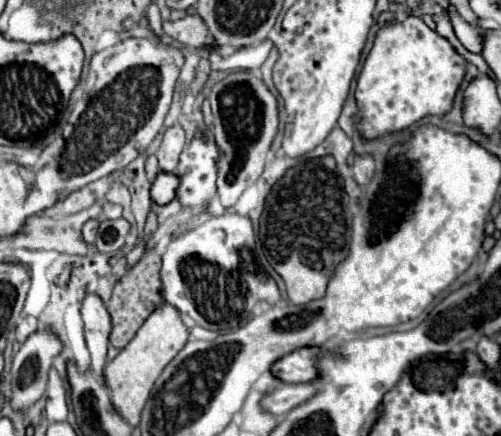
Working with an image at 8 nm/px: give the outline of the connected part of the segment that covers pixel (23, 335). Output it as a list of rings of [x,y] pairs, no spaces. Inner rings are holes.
[[[23,317],[17,325],[17,341],[23,343],[35,329],[37,329],[37,319],[35,317]]]

